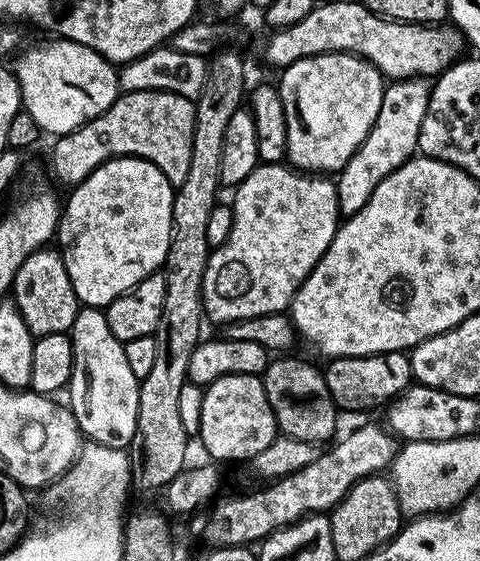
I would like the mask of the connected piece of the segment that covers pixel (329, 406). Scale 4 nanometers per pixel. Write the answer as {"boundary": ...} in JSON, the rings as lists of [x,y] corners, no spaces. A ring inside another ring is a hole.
{"boundary":[[[288,357],[273,358],[262,376],[264,392],[270,401],[279,434],[298,437],[298,441],[307,443],[327,444],[337,434],[338,408],[330,397],[330,389],[326,389],[324,372],[319,366],[316,368],[304,359],[284,358]]]}

